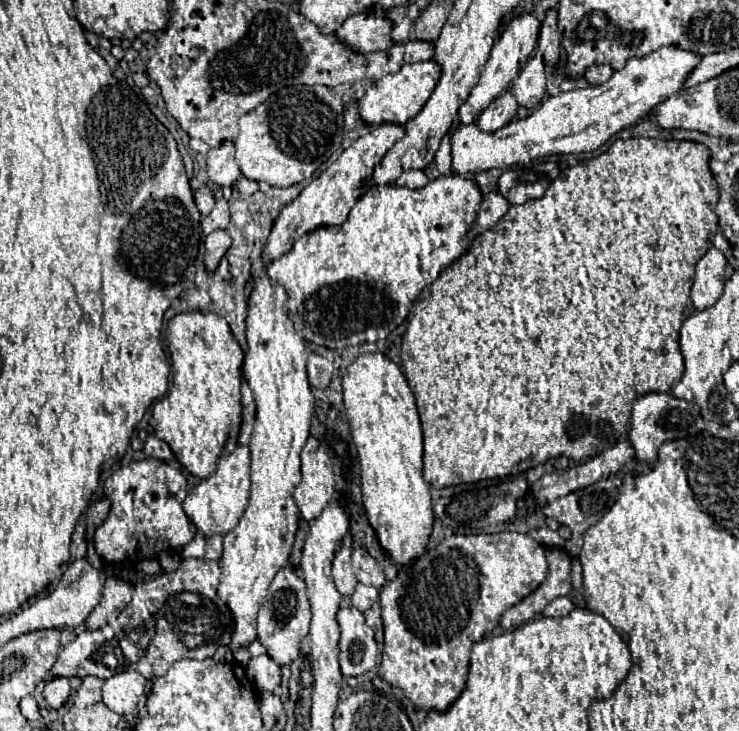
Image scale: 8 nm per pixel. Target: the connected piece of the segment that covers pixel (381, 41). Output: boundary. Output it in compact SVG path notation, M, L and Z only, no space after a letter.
M372 12L352 14L336 30L336 38L344 42L352 52L372 54L376 50L388 50L390 42L390 24L376 18Z

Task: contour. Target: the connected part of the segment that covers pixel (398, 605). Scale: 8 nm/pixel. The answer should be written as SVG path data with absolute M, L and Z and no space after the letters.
M496 532L474 536L448 536L436 548L424 552L414 562L406 564L394 580L388 580L380 590L382 618L382 662L378 674L390 686L400 688L406 698L420 710L444 712L460 696L466 686L470 666L470 650L474 642L484 640L498 624L502 614L528 596L546 580L548 562L544 548L520 532Z

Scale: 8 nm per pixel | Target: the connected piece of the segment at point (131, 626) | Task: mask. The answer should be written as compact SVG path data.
M182 558L176 570L162 572L160 576L154 576L136 584L130 604L124 606L124 610L120 610L114 622L96 630L86 628L70 644L62 648L62 652L56 656L56 662L50 670L52 676L110 678L112 674L118 674L124 670L136 670L146 680L154 680L166 674L170 664L180 658L192 658L192 660L210 658L218 646L230 644L230 610L228 610L228 604L222 602L216 592L220 574L222 572L220 572L218 560Z

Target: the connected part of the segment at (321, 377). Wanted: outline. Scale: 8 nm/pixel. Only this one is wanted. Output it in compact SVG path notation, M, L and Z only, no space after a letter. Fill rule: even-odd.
M310 352L308 356L308 380L312 388L326 388L332 376L332 360L318 354Z

